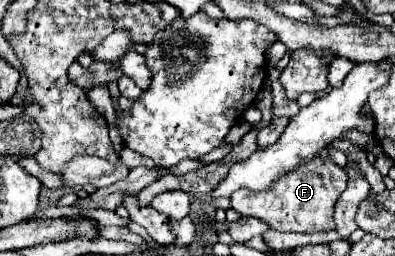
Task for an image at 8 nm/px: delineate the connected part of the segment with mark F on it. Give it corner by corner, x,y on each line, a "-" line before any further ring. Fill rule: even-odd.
312,159
308,167
296,167
292,175
284,175
280,183
272,183
268,191
252,193
252,191
236,191
232,195
230,205
244,217
264,219
276,231
296,231
296,233
316,233
334,229
332,215
334,205
340,199
348,181
348,173
332,161

